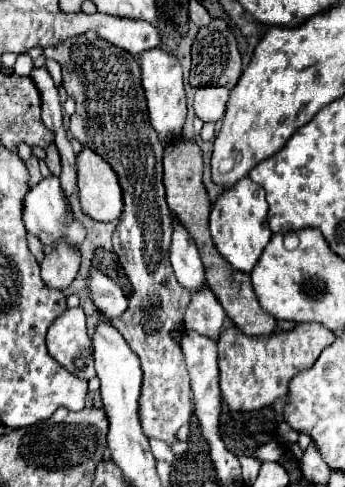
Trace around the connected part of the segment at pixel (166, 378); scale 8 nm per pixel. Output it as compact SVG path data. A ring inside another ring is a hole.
M85 36L69 38L59 46L45 48L45 58L55 60L63 66L63 88L67 96L75 100L75 114L71 116L69 130L71 134L87 148L95 150L103 156L105 162L117 172L125 208L121 220L117 224L117 238L113 238L113 250L133 284L133 296L129 298L129 308L121 318L111 318L113 326L121 332L125 342L141 360L143 370L143 386L141 386L141 400L139 400L139 416L143 424L143 432L147 438L163 440L167 446L173 446L177 440L177 432L183 424L191 420L193 396L189 388L189 374L183 362L183 354L179 348L177 338L173 336L179 326L183 326L185 308L189 304L189 292L177 282L171 262L169 262L169 242L171 242L171 212L165 202L165 188L163 188L163 148L157 140L157 132L149 122L147 102L141 86L141 66L137 58L101 38L87 40Z

